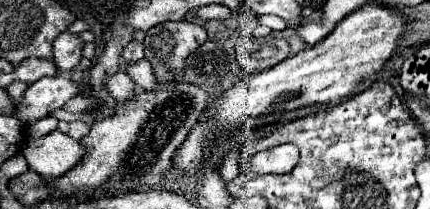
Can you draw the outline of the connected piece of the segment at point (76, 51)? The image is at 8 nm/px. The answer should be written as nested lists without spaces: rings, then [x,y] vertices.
[[[62,32],[54,40],[52,50],[54,50],[54,64],[56,64],[58,72],[68,72],[80,62],[82,46],[84,46],[84,42],[76,34],[70,34],[70,32]]]

